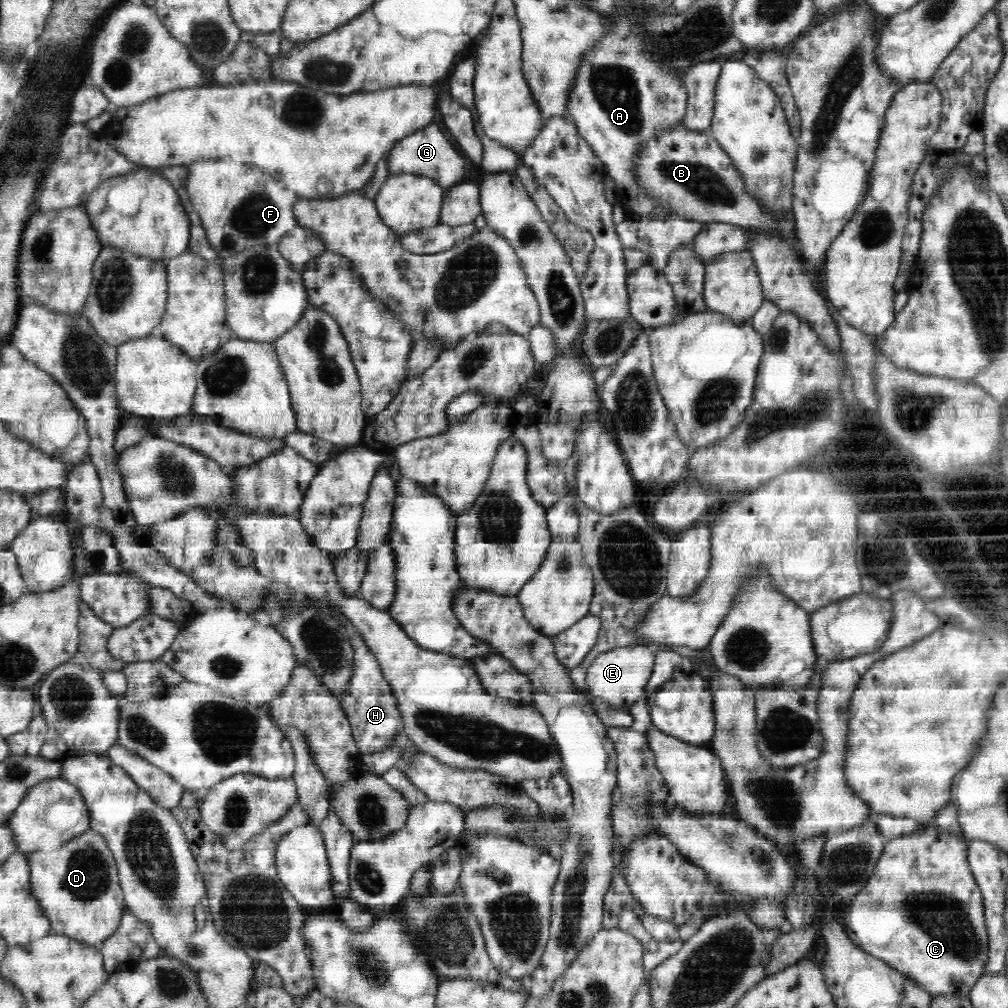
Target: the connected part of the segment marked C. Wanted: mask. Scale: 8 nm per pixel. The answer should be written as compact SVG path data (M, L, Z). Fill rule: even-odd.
M936 827L918 828L885 844L874 874L866 887L852 896L844 930L855 945L882 959L909 979L914 978L926 991L937 995L968 996L985 974L989 936L985 922L982 891L969 866L967 842L957 840L950 831Z

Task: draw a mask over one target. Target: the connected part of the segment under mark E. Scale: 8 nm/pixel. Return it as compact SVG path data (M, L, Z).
M628 645L600 653L589 665L586 691L589 697L600 697L615 709L630 711L632 704L646 696L645 689L652 674L656 649L648 645Z

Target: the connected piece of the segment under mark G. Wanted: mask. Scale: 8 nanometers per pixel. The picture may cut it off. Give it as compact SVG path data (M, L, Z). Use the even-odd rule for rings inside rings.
M430 123L401 138L391 148L388 156L388 174L416 173L416 175L426 175L432 177L440 184L440 187L447 190L462 181L460 178L464 174L464 158L456 144L448 141L442 128Z

